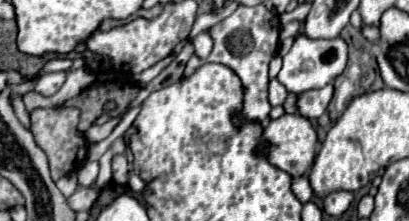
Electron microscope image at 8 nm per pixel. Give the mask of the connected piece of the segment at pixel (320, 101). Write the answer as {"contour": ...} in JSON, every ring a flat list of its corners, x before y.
{"contour":[[326,85,322,89,304,91,296,99,296,113,308,119,318,119,326,111,330,99,332,99,332,85]]}

